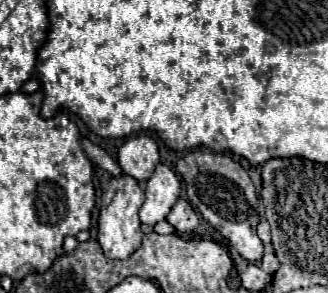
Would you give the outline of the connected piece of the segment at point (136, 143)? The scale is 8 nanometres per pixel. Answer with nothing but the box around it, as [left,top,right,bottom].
[118,135,160,181]

